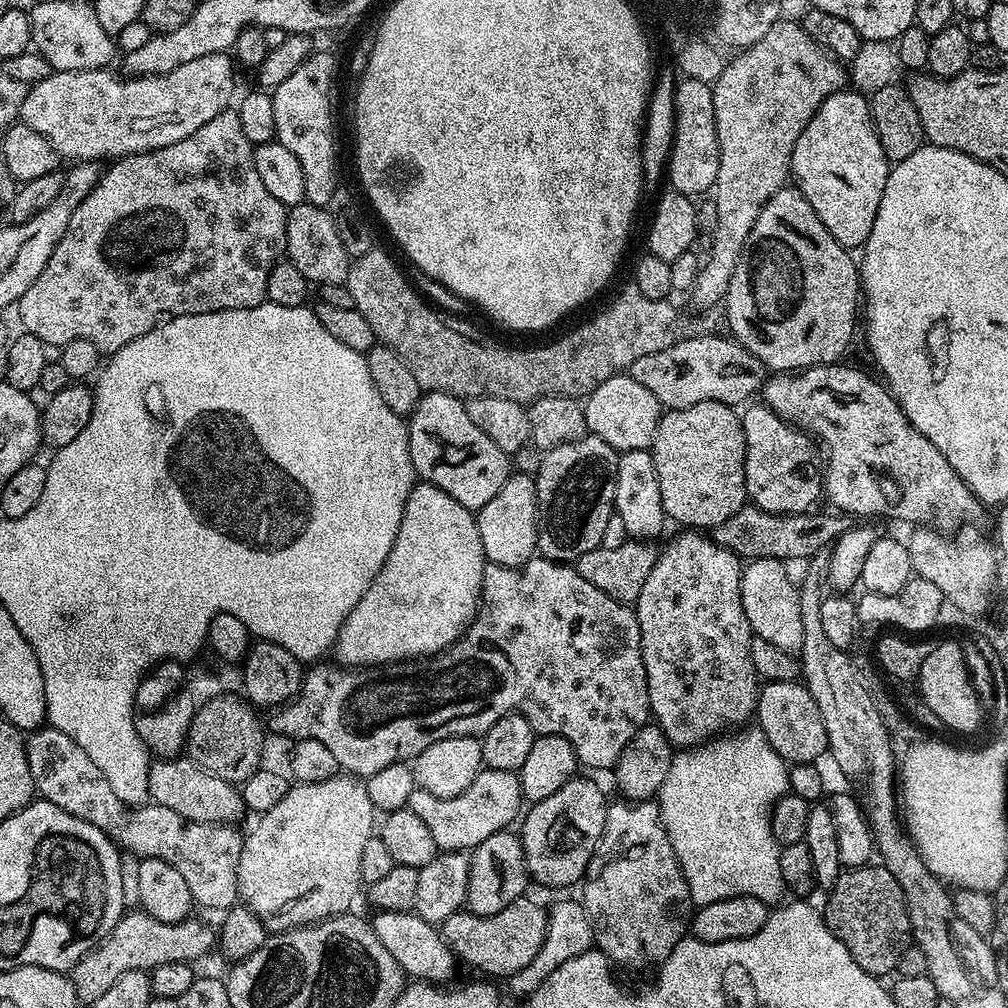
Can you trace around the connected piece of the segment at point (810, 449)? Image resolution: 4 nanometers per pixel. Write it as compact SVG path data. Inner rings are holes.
M760 402L742 412L742 423L748 500L763 512L774 514L809 511L815 505L812 503L822 496L822 468L816 465L817 445L813 437Z

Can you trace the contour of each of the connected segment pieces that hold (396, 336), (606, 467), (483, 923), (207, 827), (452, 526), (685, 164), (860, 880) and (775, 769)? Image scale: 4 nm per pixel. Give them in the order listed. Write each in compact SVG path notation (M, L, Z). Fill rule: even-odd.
M374 246L366 254L351 261L347 286L354 298L354 308L360 311L366 322L370 322L370 330L374 330L377 341L394 350L394 354L398 354L398 358L406 362L406 367L413 372L421 390L445 392L461 398L497 396L510 398L523 405L539 396L584 398L602 382L606 382L606 378L628 370L636 358L670 347L681 335L680 316L676 313L671 299L655 300L646 298L646 294L641 292L629 290L622 293L605 312L600 312L593 320L578 325L573 332L550 341L545 348L534 346L529 352L500 351L495 345L483 345L471 336L455 332L450 325L444 325L438 318L437 309L417 291L407 275L400 273L399 266L380 246Z
M585 434L577 440L568 440L547 449L540 460L540 469L534 472L536 481L536 546L546 560L575 562L582 554L601 547L605 525L616 506L616 471L618 453L602 438Z
M528 899L516 900L506 906L506 910L498 910L498 914L489 916L473 916L467 910L455 912L439 925L438 931L457 961L464 963L465 960L470 967L485 972L480 974L488 978L509 978L533 960L546 938L548 913L545 905L535 904Z
M41 726L37 729L35 729L35 731L33 731L31 733L31 735L29 735L27 737L26 747L28 749L28 761L30 762L30 772L32 774L32 783L34 785L35 791L37 793L39 793L39 795L41 797L43 797L43 799L49 800L50 802L54 802L54 806L58 806L62 810L66 810L66 814L74 814L74 818L82 818L86 822L90 822L90 826L94 826L98 830L102 830L103 832L105 832L106 835L111 836L113 841L115 841L115 843L117 845L119 845L119 847L121 849L123 849L123 851L125 853L128 853L128 854L131 854L134 856L138 856L141 858L162 858L162 862L170 862L170 866L174 866L174 870L178 870L178 874L182 874L182 879L185 880L186 886L190 886L190 894L192 895L192 899L193 899L193 901L195 901L195 903L197 905L199 905L199 907L201 904L201 906L204 908L220 908L219 910L227 910L227 909L233 907L233 905L235 905L237 903L238 893L236 891L236 871L238 870L238 858L240 857L240 846L242 843L242 836L241 836L241 833L238 834L235 832L237 829L235 827L233 827L233 825L231 825L231 824L199 824L198 822L186 822L182 818L182 814L174 814L174 810L166 810L166 806L162 806L161 804L154 804L151 802L149 802L143 806L126 806L126 805L124 805L121 802L121 800L118 798L118 794L114 794L114 790L110 790L110 782L106 782L106 778L102 778L102 770L98 770L98 766L94 766L94 761L90 759L90 754L86 754L86 750L82 749L82 746L79 746L78 742L74 742L74 738L70 738L66 734L62 734L62 730L58 730L57 728L53 728L51 726Z
M417 483L410 498L406 498L402 526L398 526L394 546L382 570L366 594L362 594L358 606L350 610L346 622L342 622L334 645L335 659L344 666L383 666L434 656L453 647L480 607L485 563L482 538L478 538L473 509L462 506L462 502L454 502L454 498L450 498L446 490L438 490L438 486Z
M681 79L676 85L676 133L673 134L672 152L669 154L666 180L672 184L671 191L696 188L707 193L718 178L718 130L714 118L712 84L706 81Z
M882 866L872 867L841 871L827 893L828 905L823 905L822 915L842 946L850 950L850 958L854 958L854 962L870 975L884 978L887 972L897 971L899 959L912 940L912 927L904 891L898 886L894 874Z
M744 726L739 730L729 731L727 734L721 734L711 740L705 740L702 744L677 751L673 755L670 770L666 774L658 793L660 821L670 838L670 846L678 858L680 869L684 871L693 905L709 904L710 902L718 902L722 898L734 898L735 896L749 896L765 902L773 902L772 900L776 899L776 901L779 901L781 899L781 897L779 898L780 895L785 895L786 889L782 878L782 870L780 869L781 845L777 843L772 833L769 815L773 805L789 793L788 769L789 765L774 750L774 746L770 746L766 734L759 726Z

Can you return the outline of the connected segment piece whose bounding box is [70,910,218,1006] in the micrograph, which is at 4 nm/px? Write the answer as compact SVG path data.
M128 910L121 916L115 926L95 944L71 970L70 979L76 991L77 1001L81 1005L91 1006L124 972L142 970L148 972L157 968L162 962L196 962L199 956L207 954L217 943L218 936L208 924L197 918L189 918L182 922L158 922L143 910Z

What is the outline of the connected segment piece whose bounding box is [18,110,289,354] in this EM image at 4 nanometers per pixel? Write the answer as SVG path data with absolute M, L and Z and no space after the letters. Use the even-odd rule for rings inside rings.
M227 110L210 118L210 122L206 122L206 126L194 130L194 134L190 134L190 138L182 138L182 142L174 142L174 146L162 146L153 152L140 152L136 156L125 156L117 159L112 169L105 171L101 175L100 181L94 186L94 190L90 190L90 194L78 206L78 210L74 210L74 218L70 218L70 226L66 230L66 234L62 238L62 242L58 242L58 246L54 246L54 254L50 254L50 262L46 262L46 270L42 270L42 274L38 274L38 278L34 278L34 286L30 286L30 290L26 290L26 294L22 294L22 298L18 301L18 309L20 308L20 320L23 331L34 334L34 338L38 338L45 346L63 346L74 342L75 340L85 340L86 342L94 342L94 346L98 346L101 354L111 354L122 350L122 346L126 346L130 342L134 342L134 338L142 338L142 334L146 334L150 330L154 330L158 325L170 322L179 316L193 316L194 314L206 314L207 312L221 312L222 310L234 310L235 308L253 308L259 304L265 303L268 294L268 279L270 278L270 270L276 264L280 263L287 249L287 216L289 209L285 208L282 202L278 202L278 198L274 198L274 194L270 194L270 190L266 190L266 186L262 183L262 178L258 178L258 169L254 166L254 145L246 138L246 133L242 131L242 122L238 122L238 114L234 110Z

